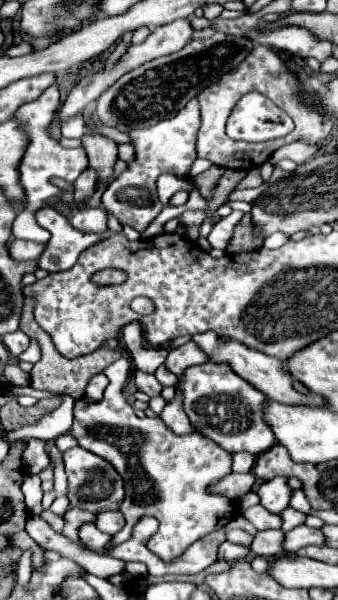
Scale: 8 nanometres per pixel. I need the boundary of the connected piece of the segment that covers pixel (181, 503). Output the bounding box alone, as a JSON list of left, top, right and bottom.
[71,359,237,563]

